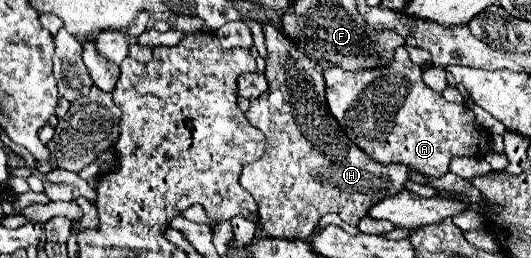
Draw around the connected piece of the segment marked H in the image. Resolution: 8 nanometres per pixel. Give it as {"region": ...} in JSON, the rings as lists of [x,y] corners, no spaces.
{"region":[[[265,20],[261,22],[263,34],[265,34],[265,46],[267,46],[267,68],[265,78],[269,84],[267,94],[261,94],[259,98],[251,100],[249,110],[245,116],[253,120],[255,128],[259,128],[267,138],[265,156],[261,156],[257,162],[247,164],[241,172],[239,184],[255,198],[259,206],[261,216],[261,230],[269,238],[301,238],[311,240],[315,230],[319,228],[321,216],[335,212],[341,216],[343,222],[357,226],[361,216],[367,216],[369,210],[389,198],[395,196],[405,188],[405,184],[411,180],[413,170],[403,164],[379,164],[371,156],[367,156],[355,142],[347,138],[335,116],[327,108],[325,98],[325,78],[323,68],[319,62],[305,56],[293,40],[281,32],[273,22]]]}

